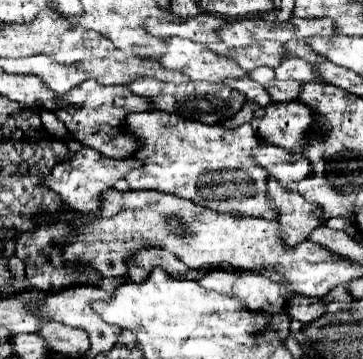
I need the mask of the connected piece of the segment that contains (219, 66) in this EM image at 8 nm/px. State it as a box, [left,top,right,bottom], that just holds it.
[160,38,250,82]

